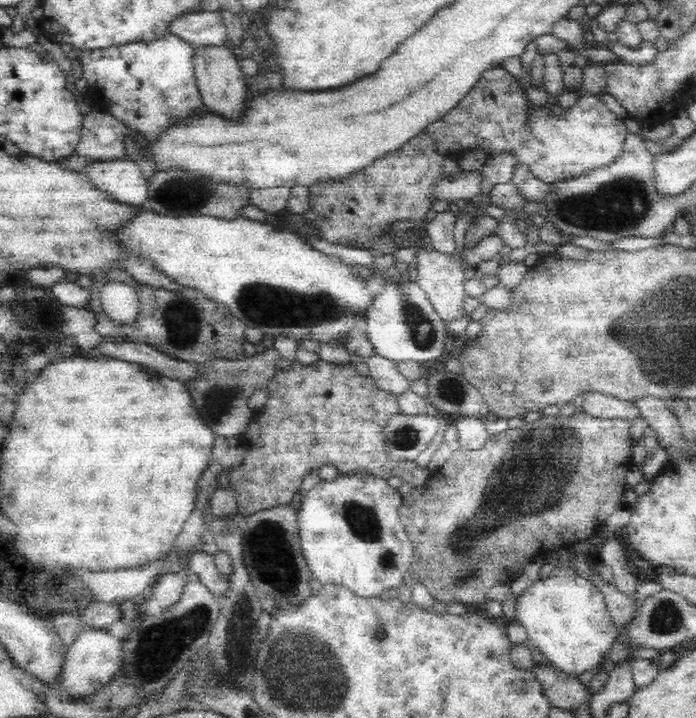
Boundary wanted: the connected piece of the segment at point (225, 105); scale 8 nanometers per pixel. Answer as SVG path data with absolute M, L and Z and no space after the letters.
M224 47L197 48L195 58L196 79L206 108L218 117L222 117L230 123L241 125L245 121L248 108L248 79L244 76L244 70L240 68L238 59L230 49Z

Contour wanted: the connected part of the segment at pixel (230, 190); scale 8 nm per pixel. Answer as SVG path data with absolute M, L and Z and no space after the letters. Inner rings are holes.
M166 166L159 169L150 178L150 190L147 192L145 206L153 212L170 218L190 218L190 216L215 216L227 220L236 220L244 216L244 210L257 206L252 191L257 188L247 182L228 182L200 172L191 166Z

